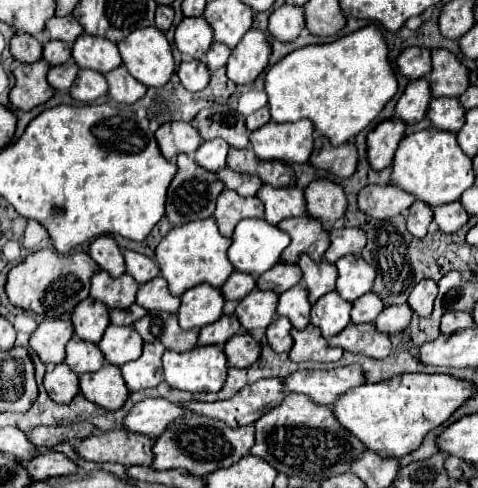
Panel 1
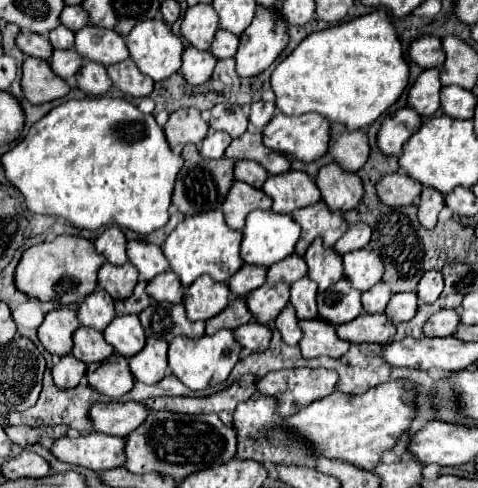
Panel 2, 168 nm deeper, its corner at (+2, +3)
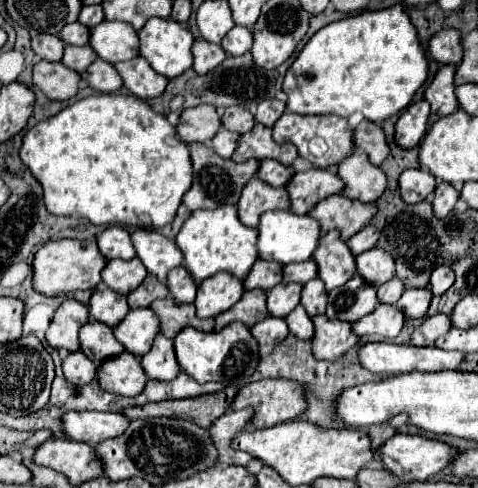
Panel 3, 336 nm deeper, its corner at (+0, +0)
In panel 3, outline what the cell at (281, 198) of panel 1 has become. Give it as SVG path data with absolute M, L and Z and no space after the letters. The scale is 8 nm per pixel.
M311 167L309 171L295 173L287 185L285 185L289 199L291 199L291 211L297 215L309 213L319 201L341 193L343 183L341 179L327 171L327 169L315 169Z

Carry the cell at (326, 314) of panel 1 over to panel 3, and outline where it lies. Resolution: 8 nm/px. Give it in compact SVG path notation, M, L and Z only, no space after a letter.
M357 273L341 287L329 291L327 317L355 323L363 315L371 313L377 305L377 291L369 287Z

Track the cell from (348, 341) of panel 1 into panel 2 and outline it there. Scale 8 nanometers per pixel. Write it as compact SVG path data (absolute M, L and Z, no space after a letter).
M365 312L355 320L337 326L337 334L351 344L361 344L361 342L385 344L395 336L395 324L385 314Z

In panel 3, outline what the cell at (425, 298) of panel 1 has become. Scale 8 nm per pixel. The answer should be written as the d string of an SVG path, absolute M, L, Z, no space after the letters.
M441 265L437 267L433 273L431 273L431 283L429 283L429 289L433 295L443 295L451 285L453 285L453 269L447 267L447 265Z

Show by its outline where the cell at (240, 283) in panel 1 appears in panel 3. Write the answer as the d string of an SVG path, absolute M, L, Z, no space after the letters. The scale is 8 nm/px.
M257 259L255 265L251 267L247 279L243 281L245 289L265 289L269 291L277 283L283 281L281 275L281 265L279 263L269 263L265 259Z

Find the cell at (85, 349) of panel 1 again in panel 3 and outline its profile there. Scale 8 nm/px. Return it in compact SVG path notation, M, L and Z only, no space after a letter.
M87 323L79 331L81 351L95 363L101 365L105 359L119 355L125 347L117 343L113 337L113 329L105 327L103 323Z

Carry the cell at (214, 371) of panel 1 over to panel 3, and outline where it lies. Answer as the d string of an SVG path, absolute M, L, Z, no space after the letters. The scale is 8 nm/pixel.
M231 323L221 331L213 331L213 333L203 333L193 327L189 329L185 327L175 337L175 353L181 369L197 383L239 381L239 385L245 385L249 381L249 375L253 373L253 367L257 367L257 359L259 359L257 341L249 335L249 327L245 327L243 323Z

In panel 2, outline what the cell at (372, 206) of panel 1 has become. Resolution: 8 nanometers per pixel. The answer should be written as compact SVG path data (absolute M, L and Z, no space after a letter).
M395 172L379 180L377 194L387 206L409 206L419 198L421 188L423 186L417 180L411 180L411 176Z

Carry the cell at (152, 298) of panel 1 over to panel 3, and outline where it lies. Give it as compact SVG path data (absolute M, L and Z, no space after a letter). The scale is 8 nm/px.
M175 267L173 271L169 271L167 287L177 303L193 303L197 293L197 283L193 283L191 275L183 267Z

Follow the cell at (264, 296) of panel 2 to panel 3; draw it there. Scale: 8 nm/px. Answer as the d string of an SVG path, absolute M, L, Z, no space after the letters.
M279 283L267 291L267 311L273 317L285 317L299 305L301 285L299 283Z

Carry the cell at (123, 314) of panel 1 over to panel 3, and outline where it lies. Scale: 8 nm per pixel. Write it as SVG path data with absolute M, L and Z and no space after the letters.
M147 275L143 279L143 283L127 295L127 301L129 301L129 309L139 309L139 307L149 307L153 301L157 299L165 299L169 295L167 291L167 285L157 281L155 275Z

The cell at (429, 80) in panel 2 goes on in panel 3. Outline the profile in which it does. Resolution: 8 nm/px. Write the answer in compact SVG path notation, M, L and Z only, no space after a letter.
M443 65L429 87L425 89L425 99L431 105L431 113L437 113L439 117L453 113L459 105L455 99L455 85L453 85L455 65Z

